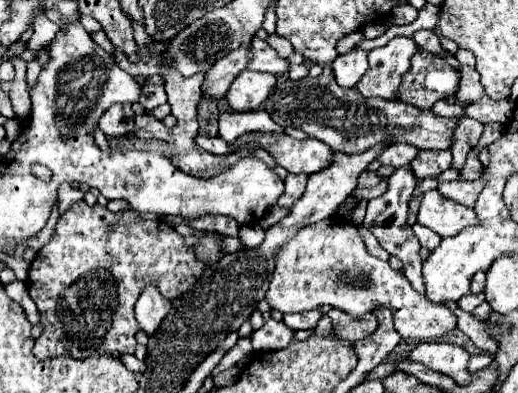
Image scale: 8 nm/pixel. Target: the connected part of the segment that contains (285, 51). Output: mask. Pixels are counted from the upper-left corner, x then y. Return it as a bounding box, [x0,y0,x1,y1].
[266,33,294,57]

